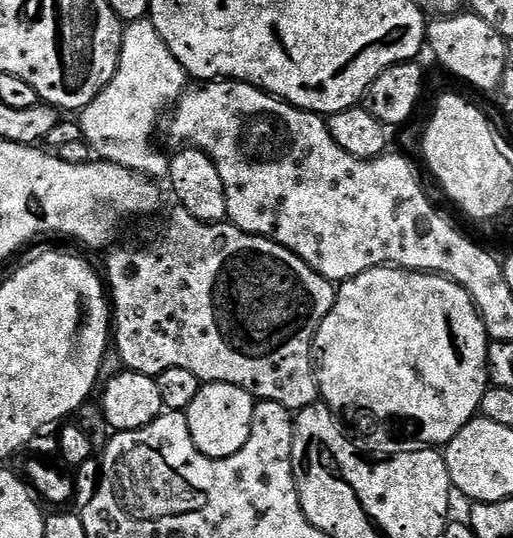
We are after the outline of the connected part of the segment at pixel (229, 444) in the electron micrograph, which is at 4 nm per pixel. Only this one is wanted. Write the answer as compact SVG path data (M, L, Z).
M218 381L202 384L199 395L195 395L191 407L184 410L191 439L198 451L215 459L238 453L251 435L254 404L255 398L252 395L234 385Z

